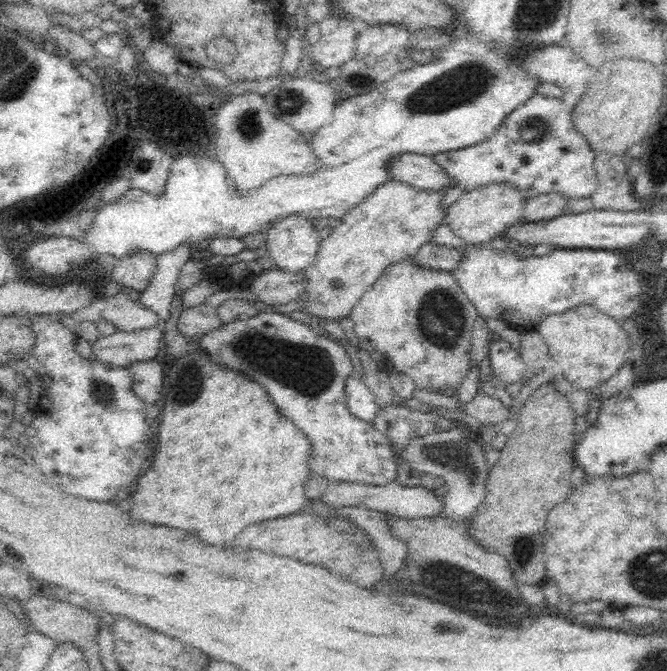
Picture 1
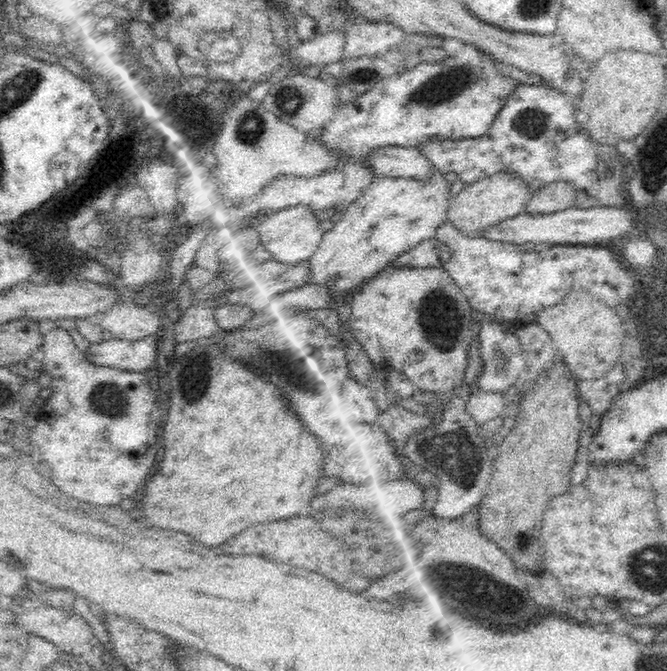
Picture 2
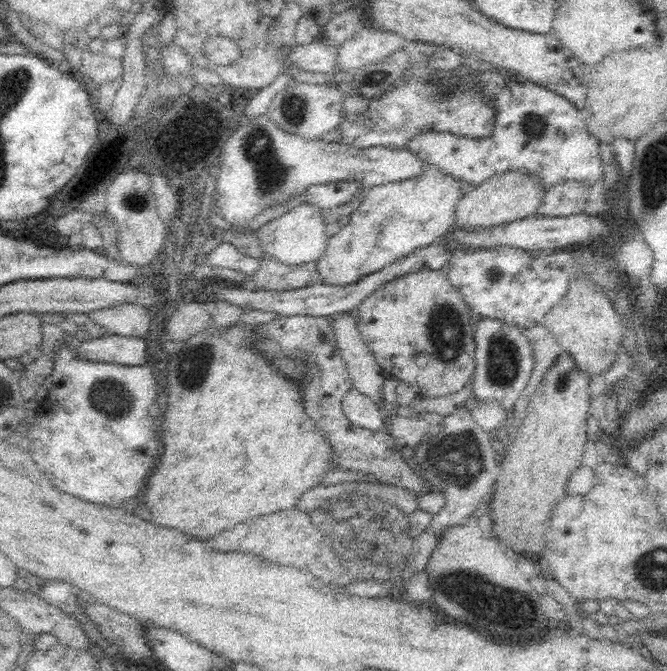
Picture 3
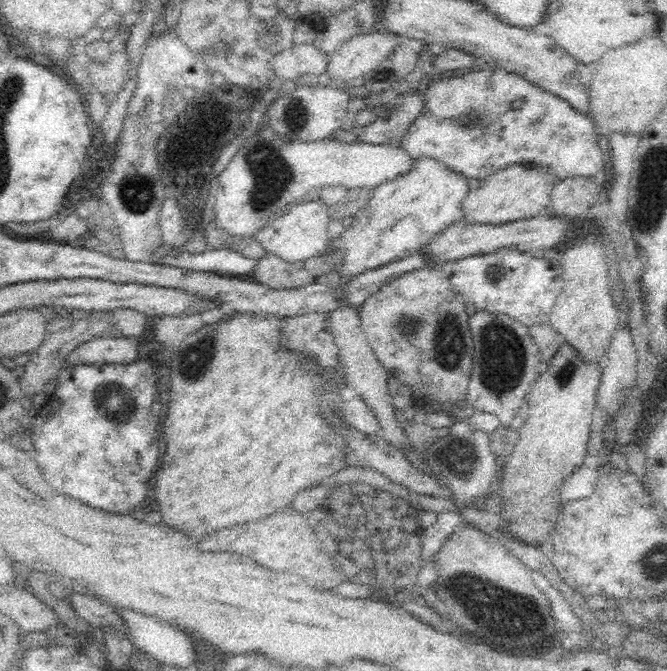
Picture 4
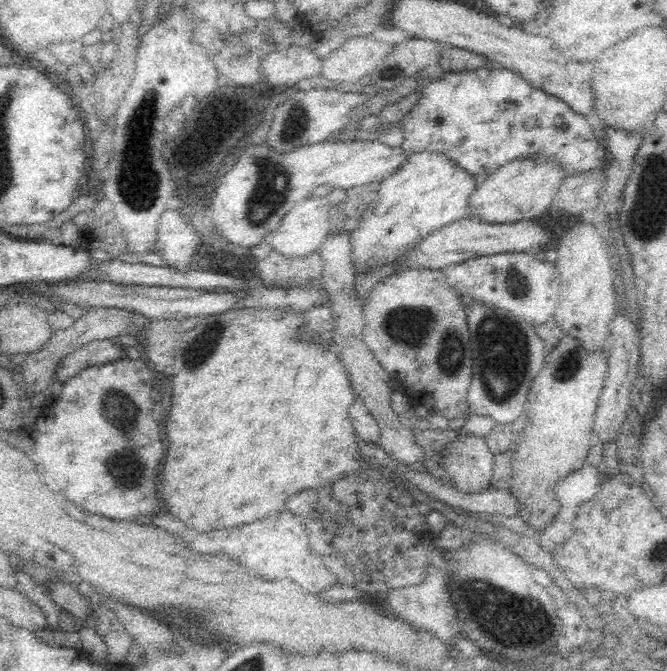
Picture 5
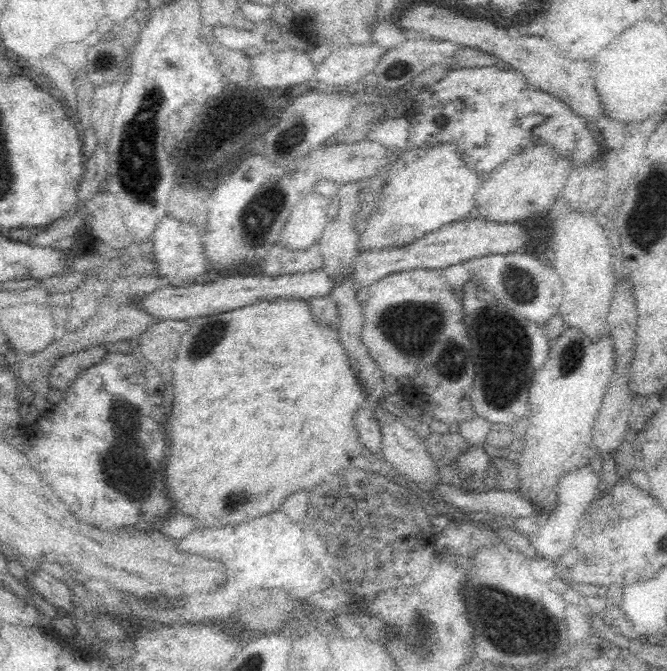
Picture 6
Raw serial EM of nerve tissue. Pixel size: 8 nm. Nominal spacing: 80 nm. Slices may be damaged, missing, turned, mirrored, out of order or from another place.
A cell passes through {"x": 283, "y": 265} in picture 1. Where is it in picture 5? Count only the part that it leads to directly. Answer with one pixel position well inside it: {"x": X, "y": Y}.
{"x": 306, "y": 227}

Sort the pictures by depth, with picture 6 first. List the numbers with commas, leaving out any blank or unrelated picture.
6, 5, 4, 3, 2, 1

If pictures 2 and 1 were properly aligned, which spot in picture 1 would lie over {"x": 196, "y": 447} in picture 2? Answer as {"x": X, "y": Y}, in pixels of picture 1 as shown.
{"x": 193, "y": 443}

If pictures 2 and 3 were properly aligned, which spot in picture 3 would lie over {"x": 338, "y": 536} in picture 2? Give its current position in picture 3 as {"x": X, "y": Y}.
{"x": 335, "y": 532}

